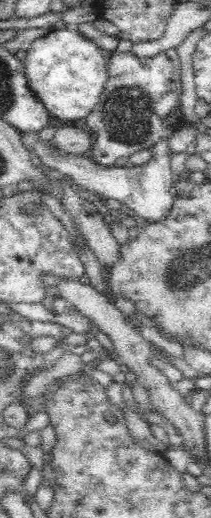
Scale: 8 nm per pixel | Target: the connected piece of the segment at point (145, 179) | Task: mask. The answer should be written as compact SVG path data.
M24 136L24 143L27 148L34 148L35 153L42 160L47 169L58 170L61 174L70 176L79 186L99 196L115 199L121 202L123 208L129 208L136 214L136 219L141 221L143 225L165 225L171 211L175 199L170 195L170 189L173 187L175 178L170 170L170 158L168 157L167 142L157 144L151 151L156 155L154 160L142 165L134 166L131 169L126 167L113 167L106 169L98 167L90 157L86 155L65 155L58 157L54 153L50 153L49 144L38 139L38 136Z

